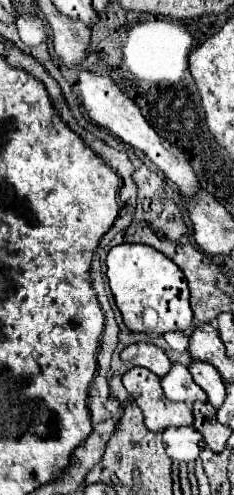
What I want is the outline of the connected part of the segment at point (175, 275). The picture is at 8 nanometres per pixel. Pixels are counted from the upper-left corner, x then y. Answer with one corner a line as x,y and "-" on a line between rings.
120,244
108,252
106,266
110,290
128,330
144,334
166,334
176,330
188,332
192,328
194,316
190,310
188,282
184,280
182,270
162,252
146,244

